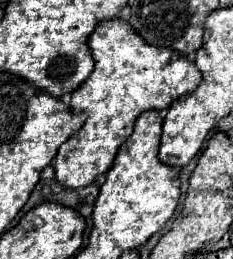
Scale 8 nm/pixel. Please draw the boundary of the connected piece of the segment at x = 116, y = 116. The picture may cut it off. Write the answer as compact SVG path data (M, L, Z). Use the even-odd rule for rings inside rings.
M121 18L101 22L89 38L89 48L95 60L95 68L89 78L71 94L71 110L75 114L85 112L87 120L81 130L75 132L75 136L61 144L55 156L55 176L59 184L67 188L87 186L99 174L105 174L111 168L117 150L131 136L133 124L141 112L169 108L173 100L193 92L201 82L201 72L193 60L189 60L187 56L177 56L177 52L173 52L171 48L151 48L149 44L145 44L145 40L141 40L141 36L137 36L137 32L133 32L133 26Z

